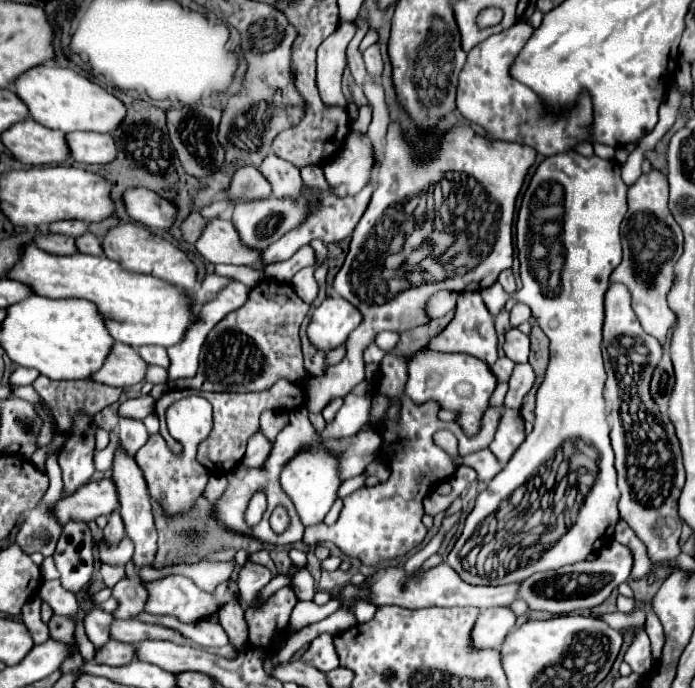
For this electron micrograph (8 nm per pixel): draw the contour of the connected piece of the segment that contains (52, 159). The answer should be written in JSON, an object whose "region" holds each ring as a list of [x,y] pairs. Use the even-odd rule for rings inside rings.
{"region":[[[31,117],[7,129],[1,141],[13,157],[25,165],[61,165],[71,159],[67,133],[41,127],[41,123]]]}

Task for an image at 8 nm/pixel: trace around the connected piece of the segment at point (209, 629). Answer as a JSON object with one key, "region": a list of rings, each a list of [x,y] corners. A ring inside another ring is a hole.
{"region":[[[141,613],[139,615],[141,621],[145,623],[159,623],[159,625],[167,625],[167,627],[173,627],[177,629],[183,637],[187,635],[187,639],[199,647],[225,647],[225,645],[231,645],[225,629],[219,625],[219,621],[215,619],[209,619],[209,621],[199,621],[195,625],[185,625],[185,623],[179,623],[177,619],[173,617],[155,617],[155,615],[149,615],[149,613]]]}

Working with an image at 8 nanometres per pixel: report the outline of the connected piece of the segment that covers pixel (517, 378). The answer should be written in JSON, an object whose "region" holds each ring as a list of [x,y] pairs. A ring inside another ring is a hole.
{"region":[[[529,363],[517,365],[511,379],[509,379],[509,391],[507,391],[507,397],[505,397],[505,407],[519,409],[523,397],[527,395],[527,391],[533,385],[533,379],[535,379],[535,373],[533,373]]]}

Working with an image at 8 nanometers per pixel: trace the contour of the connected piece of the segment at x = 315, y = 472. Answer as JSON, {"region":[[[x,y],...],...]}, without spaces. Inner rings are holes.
{"region":[[[313,445],[301,451],[295,459],[287,463],[281,473],[281,487],[293,499],[297,513],[305,527],[315,525],[325,519],[327,511],[331,509],[333,501],[337,499],[337,487],[341,481],[337,479],[337,459],[321,445]]]}

